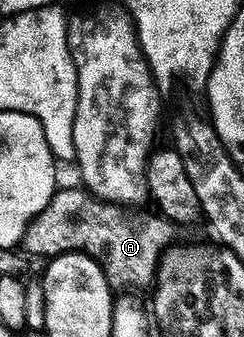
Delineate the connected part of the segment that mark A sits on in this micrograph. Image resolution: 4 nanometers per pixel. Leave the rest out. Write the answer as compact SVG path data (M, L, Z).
M86 188L78 189L56 189L49 204L25 228L22 249L42 260L53 259L58 254L88 254L105 272L112 291L135 292L131 290L143 290L146 286L148 289L154 283L164 250L176 241L176 223L158 212L134 218L126 205L97 198Z

